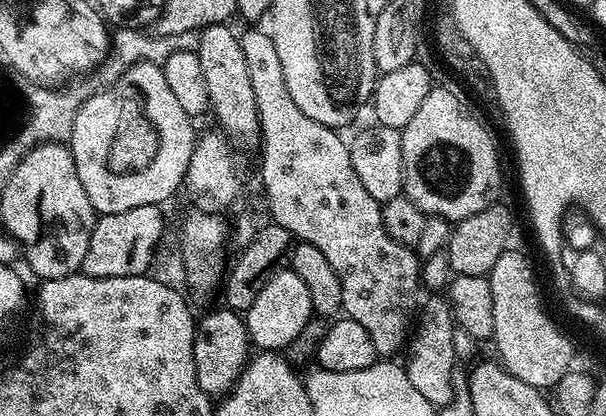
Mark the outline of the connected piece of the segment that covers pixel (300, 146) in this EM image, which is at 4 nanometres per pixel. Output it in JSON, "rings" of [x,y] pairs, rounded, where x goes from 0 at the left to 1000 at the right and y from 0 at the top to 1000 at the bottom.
{"rings":[[[427,63],[409,67],[414,70],[399,79],[394,99],[424,245],[434,346],[427,413],[434,421],[446,526],[470,543],[488,579],[523,591],[536,611],[543,639],[563,668],[564,748],[609,793],[620,858],[657,858],[652,853],[667,844],[688,760],[693,618],[683,594],[655,582],[635,548],[632,493],[596,447],[596,428],[583,409],[574,339],[564,337],[554,310],[517,293],[477,231],[464,139],[457,139],[457,111],[450,111],[446,75],[432,77]]]}

